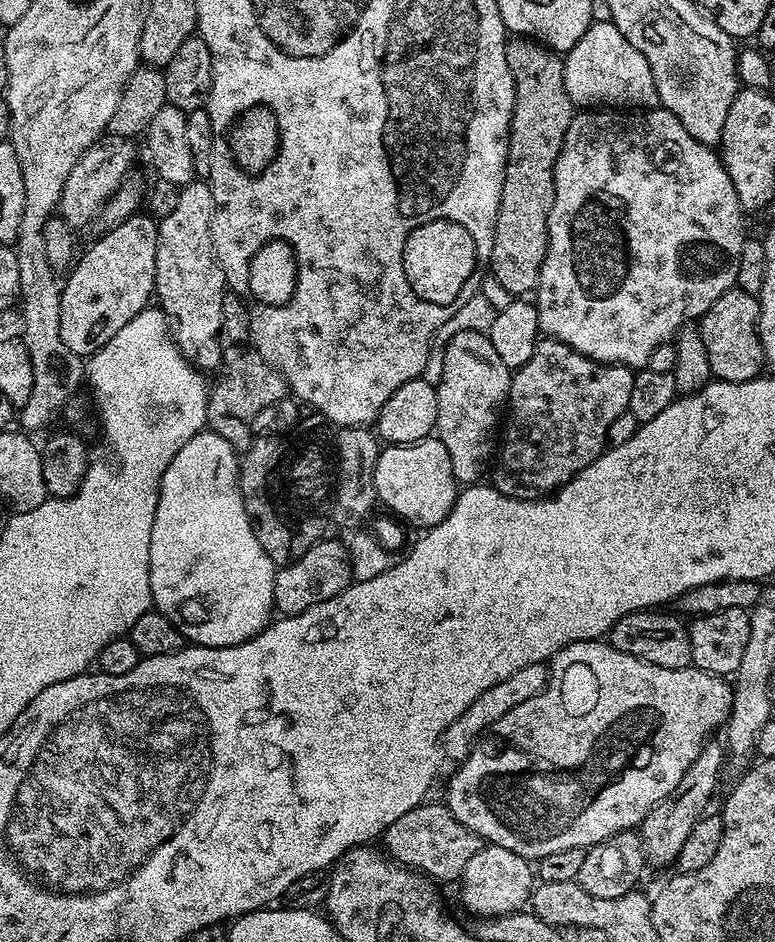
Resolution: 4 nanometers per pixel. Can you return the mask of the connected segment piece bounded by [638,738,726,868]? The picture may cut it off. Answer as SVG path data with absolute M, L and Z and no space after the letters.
M716 738L709 739L701 748L698 758L690 762L690 770L686 770L682 782L678 782L676 789L665 800L658 802L650 814L646 814L638 831L640 841L644 843L644 859L651 867L652 864L656 868L675 865L686 838L690 838L690 830L694 830L700 817L709 811L708 803L716 792L716 779L724 768L724 756L725 745L721 741L719 744Z

